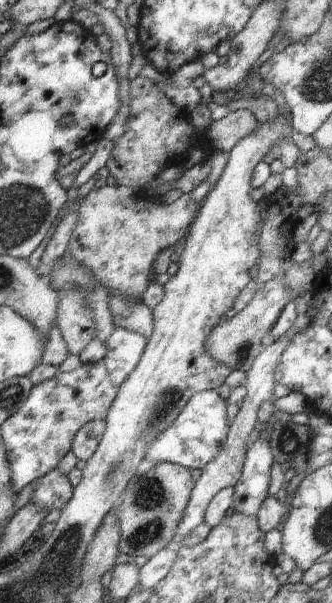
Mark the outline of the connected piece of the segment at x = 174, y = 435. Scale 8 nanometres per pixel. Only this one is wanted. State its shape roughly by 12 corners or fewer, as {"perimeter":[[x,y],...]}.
{"perimeter":[[216,390],[190,397],[145,465],[203,469],[229,433]]}

